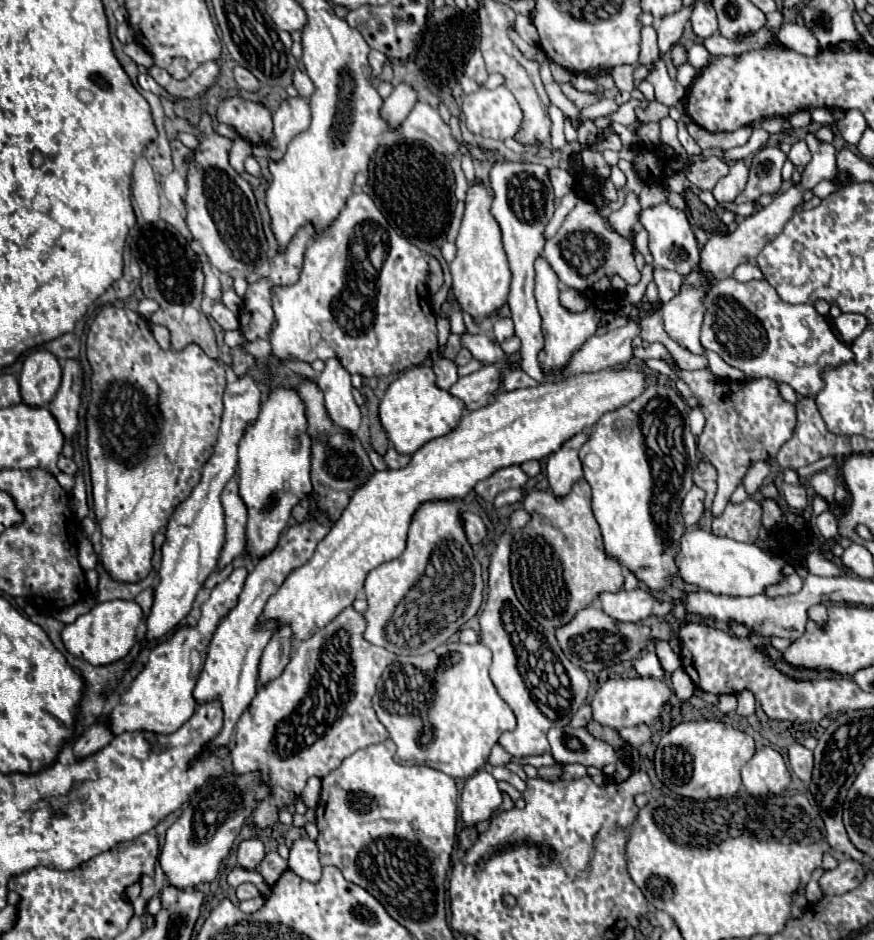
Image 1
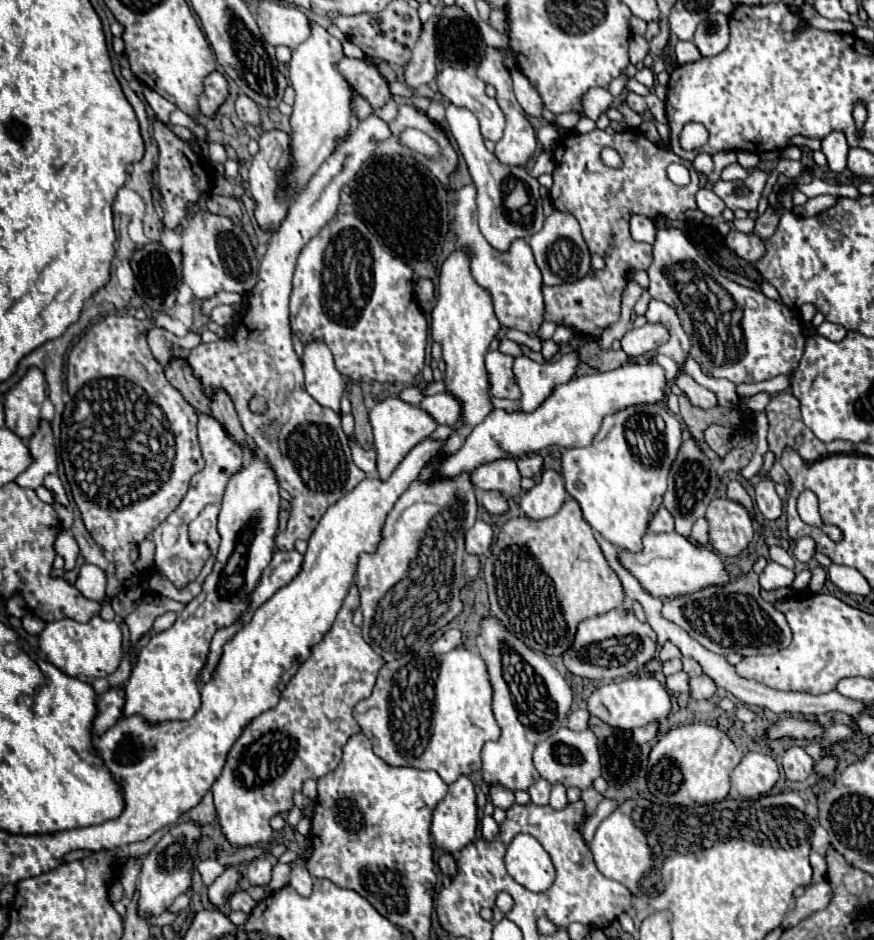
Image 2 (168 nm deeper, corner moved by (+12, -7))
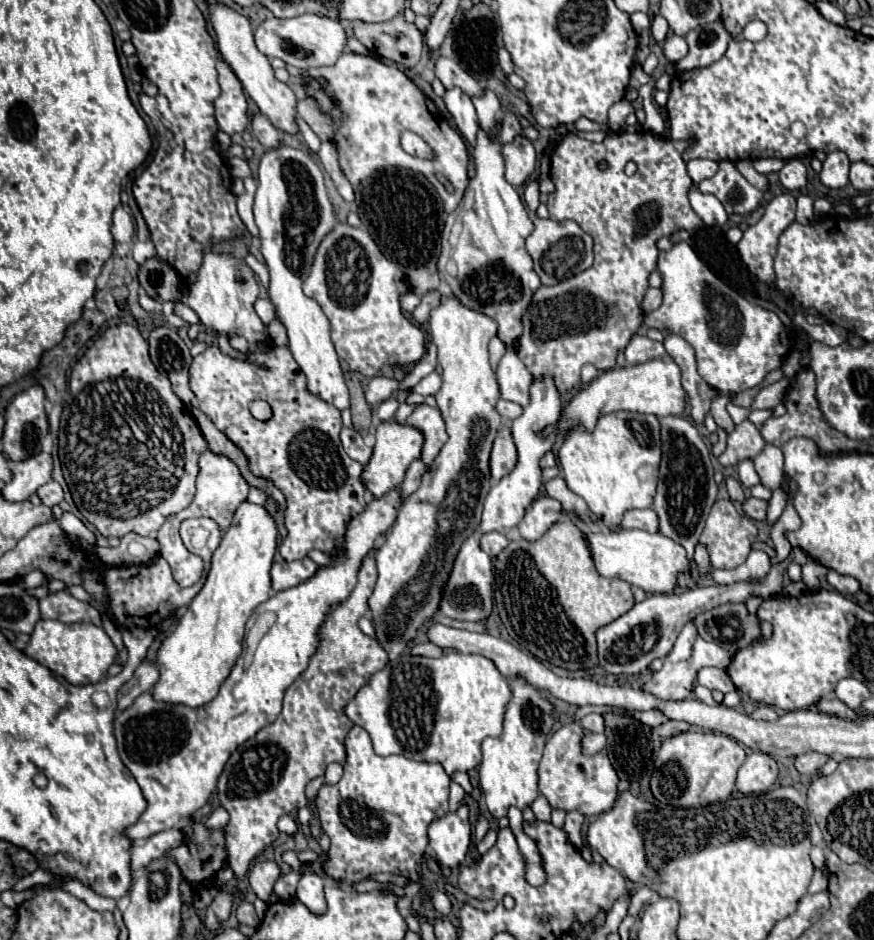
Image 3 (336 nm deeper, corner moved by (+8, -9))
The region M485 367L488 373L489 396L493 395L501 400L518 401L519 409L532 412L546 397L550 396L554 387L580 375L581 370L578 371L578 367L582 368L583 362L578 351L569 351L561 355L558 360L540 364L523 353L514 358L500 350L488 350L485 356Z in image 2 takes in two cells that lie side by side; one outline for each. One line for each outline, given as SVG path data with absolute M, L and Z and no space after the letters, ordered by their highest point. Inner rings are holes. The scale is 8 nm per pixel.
M488 350L485 356L485 367L488 373L489 396L493 395L501 400L519 401L522 393L514 378L514 359L500 350Z
M569 351L553 362L538 363L525 354L516 356L513 362L514 378L521 390L519 409L532 412L550 396L554 387L567 383L580 375L583 362L578 351Z

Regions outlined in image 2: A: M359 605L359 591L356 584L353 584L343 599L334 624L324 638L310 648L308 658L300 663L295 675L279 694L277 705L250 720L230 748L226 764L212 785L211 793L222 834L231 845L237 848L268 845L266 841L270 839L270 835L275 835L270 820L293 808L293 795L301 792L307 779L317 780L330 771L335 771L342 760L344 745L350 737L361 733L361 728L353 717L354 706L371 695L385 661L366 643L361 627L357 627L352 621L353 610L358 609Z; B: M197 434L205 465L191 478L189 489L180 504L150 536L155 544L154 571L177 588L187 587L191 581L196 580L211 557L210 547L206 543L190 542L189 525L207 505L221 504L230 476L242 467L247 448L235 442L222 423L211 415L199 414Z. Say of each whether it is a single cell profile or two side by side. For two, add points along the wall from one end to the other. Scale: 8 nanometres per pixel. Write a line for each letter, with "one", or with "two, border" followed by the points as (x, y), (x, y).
A: one
B: one

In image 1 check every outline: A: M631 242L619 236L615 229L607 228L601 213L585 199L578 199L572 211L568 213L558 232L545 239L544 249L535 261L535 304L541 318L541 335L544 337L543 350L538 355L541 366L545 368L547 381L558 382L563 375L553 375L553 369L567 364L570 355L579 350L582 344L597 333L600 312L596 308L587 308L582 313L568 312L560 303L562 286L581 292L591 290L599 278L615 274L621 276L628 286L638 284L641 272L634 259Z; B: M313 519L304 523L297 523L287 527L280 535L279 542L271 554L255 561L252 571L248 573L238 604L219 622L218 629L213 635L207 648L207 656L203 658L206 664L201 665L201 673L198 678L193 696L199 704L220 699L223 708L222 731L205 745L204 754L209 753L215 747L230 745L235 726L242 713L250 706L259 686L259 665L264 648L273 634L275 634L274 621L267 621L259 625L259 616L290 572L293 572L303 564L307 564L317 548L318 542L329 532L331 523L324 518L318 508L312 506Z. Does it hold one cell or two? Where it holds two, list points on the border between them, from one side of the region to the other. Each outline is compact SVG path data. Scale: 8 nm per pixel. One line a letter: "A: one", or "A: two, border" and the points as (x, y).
A: two, border (541, 255), (553, 270), (562, 285)
B: one

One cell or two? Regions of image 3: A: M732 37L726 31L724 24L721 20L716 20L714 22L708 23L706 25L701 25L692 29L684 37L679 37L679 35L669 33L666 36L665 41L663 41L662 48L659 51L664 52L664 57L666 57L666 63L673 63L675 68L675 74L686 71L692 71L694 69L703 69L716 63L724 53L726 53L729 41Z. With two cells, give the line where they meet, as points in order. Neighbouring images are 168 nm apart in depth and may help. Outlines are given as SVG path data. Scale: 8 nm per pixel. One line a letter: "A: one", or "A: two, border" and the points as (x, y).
A: two, border (682, 38), (685, 40), (688, 50), (684, 56), (673, 63)

